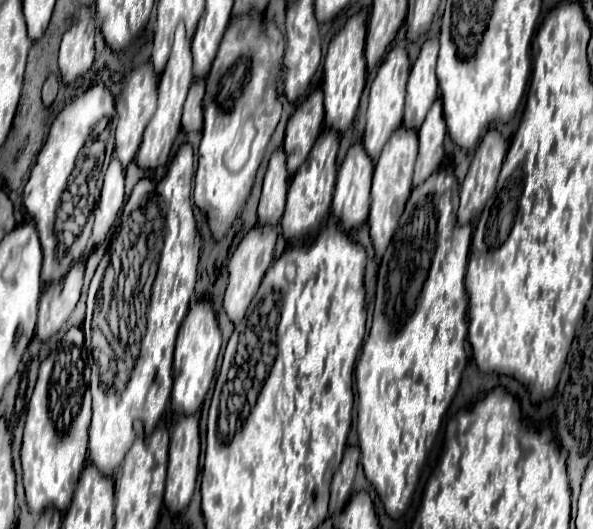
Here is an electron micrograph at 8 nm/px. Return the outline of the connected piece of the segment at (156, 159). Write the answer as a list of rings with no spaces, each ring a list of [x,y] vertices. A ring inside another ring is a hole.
[[[180,22],[178,28],[176,28],[176,34],[174,34],[170,58],[168,58],[166,68],[160,76],[158,108],[156,108],[156,114],[152,116],[152,120],[148,122],[146,130],[144,130],[144,138],[142,138],[138,156],[136,156],[140,168],[156,168],[156,166],[166,166],[168,164],[172,142],[174,142],[176,134],[180,132],[180,116],[182,116],[182,104],[186,100],[188,84],[192,84],[192,54],[190,54],[190,40],[184,32],[184,24]]]

